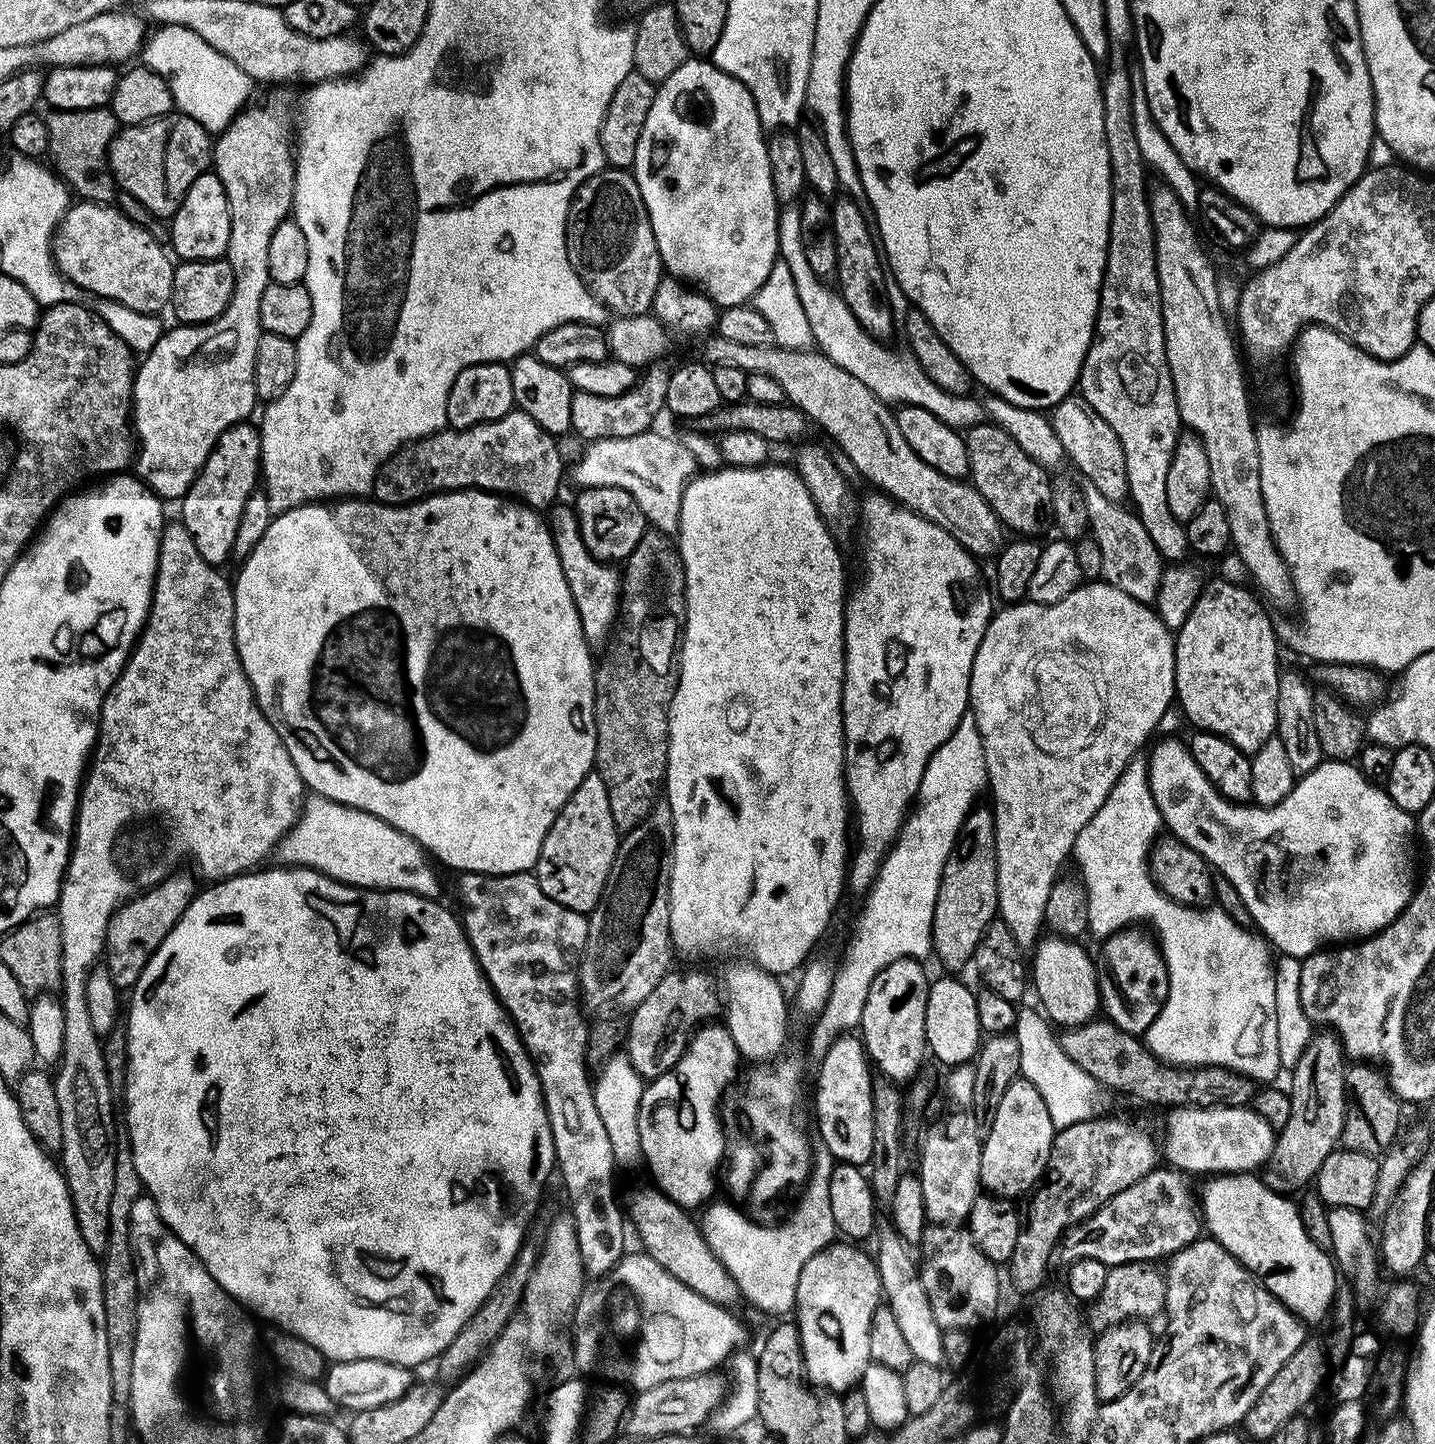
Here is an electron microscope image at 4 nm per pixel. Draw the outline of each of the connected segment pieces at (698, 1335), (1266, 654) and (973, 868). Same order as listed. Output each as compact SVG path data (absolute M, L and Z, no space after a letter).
M637 1250L636 1253L625 1254L620 1257L620 1261L611 1265L608 1272L601 1280L596 1280L587 1285L580 1293L580 1300L576 1303L576 1315L574 1317L574 1329L576 1328L576 1364L580 1368L596 1368L604 1359L608 1359L608 1368L612 1371L612 1376L616 1380L625 1380L632 1387L632 1390L658 1386L662 1382L670 1382L674 1378L694 1378L701 1376L703 1372L716 1372L719 1364L729 1359L741 1347L740 1344L747 1338L748 1332L735 1320L733 1313L722 1305L716 1305L712 1301L704 1300L702 1294L698 1294L688 1285L680 1283L678 1278L668 1273L662 1265L659 1265L654 1258L648 1256L643 1251Z
M1209 579L1203 585L1203 592L1194 602L1185 624L1175 633L1174 678L1179 711L1187 723L1189 720L1193 724L1193 729L1218 734L1234 742L1238 750L1251 754L1276 735L1278 678L1282 665L1276 657L1276 628L1264 609L1265 601L1251 587L1248 588L1231 584L1228 580Z
M984 806L973 807L972 811L969 812L968 817L964 819L964 824L960 827L960 836L956 840L956 844L952 847L952 853L950 858L946 858L946 866L942 870L942 882L938 886L938 902L934 902L934 926L932 927L932 950L935 956L935 959L940 959L940 964L944 968L949 968L949 973L956 974L959 968L964 968L973 963L976 947L978 942L982 938L982 934L986 930L986 926L990 926L990 922L994 919L997 919L998 909L1000 903L998 902L998 866L996 865L996 825L992 819L992 810L991 807Z

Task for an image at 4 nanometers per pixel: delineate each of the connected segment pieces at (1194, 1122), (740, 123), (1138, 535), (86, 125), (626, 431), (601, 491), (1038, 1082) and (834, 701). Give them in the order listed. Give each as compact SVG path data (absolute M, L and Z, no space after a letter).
M1177 1106L1167 1114L1168 1125L1164 1128L1164 1140L1162 1136L1162 1156L1173 1169L1185 1174L1252 1174L1267 1165L1272 1156L1272 1147L1276 1145L1277 1133L1248 1106Z
M689 58L685 64L678 66L670 78L658 85L656 97L650 106L650 114L646 114L646 122L642 126L642 134L638 138L638 150L632 163L631 171L638 182L638 190L644 199L646 210L650 214L650 226L654 230L654 238L658 242L660 262L668 268L673 277L687 282L703 291L704 295L716 305L717 309L733 308L739 304L747 304L753 299L756 291L770 278L770 270L780 255L778 201L774 194L774 186L770 178L770 162L768 161L768 145L765 129L760 127L758 110L754 106L754 98L742 82L738 82L730 74L726 74L715 64L704 58Z
M1081 483L1086 499L1090 534L1101 547L1103 581L1143 604L1155 603L1161 584L1164 559L1136 514L1119 501L1110 500L1093 483Z
M111 107L74 110L73 112L49 111L44 116L48 127L47 155L52 156L51 167L58 173L59 179L76 192L81 201L94 204L111 205L118 196L118 185L112 173L108 171L108 147L116 136L118 125Z
M664 362L647 365L646 371L637 379L634 387L626 394L618 394L614 398L573 391L570 402L572 432L580 435L584 442L591 442L610 438L630 438L634 434L649 431L655 425L652 423L655 422L656 415L665 411L669 371L669 365L664 365Z
M598 486L577 491L574 507L582 542L594 558L605 562L623 562L638 545L645 543L644 531L649 531L648 519L638 502L618 486Z
M1021 1011L1016 1018L1014 1035L1021 1054L1019 1075L1028 1080L1042 1094L1042 1102L1046 1102L1046 1110L1050 1110L1050 1122L1057 1128L1074 1126L1083 1120L1093 1119L1096 1108L1095 1092L1097 1085L1090 1074L1069 1063L1059 1039L1052 1038L1048 1032L1036 1032L1036 1016L1032 1012Z
M721 467L707 474L697 475L684 487L680 514L678 517L678 551L684 563L686 578L686 607L684 607L684 630L678 653L678 671L680 681L676 683L676 693L668 715L668 770L666 773L666 799L674 818L674 854L672 855L672 877L670 878L670 934L672 947L684 956L716 956L719 952L732 952L737 948L745 952L747 959L763 972L781 974L795 973L813 955L812 947L824 936L828 923L832 920L832 911L840 904L840 895L846 892L846 881L850 867L850 801L848 789L844 782L844 727L842 726L842 690L844 689L844 606L846 587L844 588L844 560L840 557L837 540L828 532L823 518L818 514L806 486L800 475L791 467L772 468L733 468Z

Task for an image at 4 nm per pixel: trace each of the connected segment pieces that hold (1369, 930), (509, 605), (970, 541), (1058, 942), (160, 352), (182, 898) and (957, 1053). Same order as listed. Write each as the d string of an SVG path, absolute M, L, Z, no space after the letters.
M1164 738L1164 741L1153 750L1152 756L1147 757L1150 794L1160 811L1163 827L1171 835L1186 842L1186 846L1190 846L1190 850L1197 852L1219 875L1221 872L1232 883L1232 888L1240 895L1245 910L1252 915L1253 922L1257 924L1255 927L1259 929L1265 941L1277 953L1299 958L1312 956L1315 952L1321 951L1322 946L1336 946L1341 942L1356 942L1361 938L1367 938L1381 932L1403 914L1404 907L1412 900L1413 891L1418 883L1417 869L1416 872L1412 869L1414 816L1413 813L1397 806L1379 783L1368 780L1355 763L1325 758L1321 760L1313 772L1297 779L1296 785L1292 787L1290 794L1286 794L1286 798L1282 802L1278 802L1273 808L1262 808L1248 804L1234 804L1225 796L1220 795L1219 790L1206 778L1206 774L1202 774L1202 770L1198 770L1198 762L1194 762L1187 743L1183 739L1181 741L1172 739L1176 738Z
M465 490L465 491L462 491L462 492L442 492L442 493L439 493L439 494L429 494L429 495L427 495L427 496L425 496L425 497L424 497L424 499L422 499L422 500L417 500L417 501L415 501L415 502L413 502L413 503L410 503L410 504L401 504L401 505L399 505L399 506L397 506L397 505L394 505L394 504L382 504L382 503L379 503L379 502L371 502L371 503L372 503L372 504L367 504L367 503L368 503L368 502L369 502L369 501L368 501L368 500L367 500L367 499L364 499L364 498L344 498L344 499L341 499L341 500L340 500L340 501L339 501L339 502L317 502L317 503L315 503L315 504L303 504L303 505L302 505L302 506L301 506L301 508L291 508L291 509L290 509L290 510L286 510L286 511L285 511L285 512L281 512L281 513L279 513L279 514L276 514L276 515L273 515L273 517L272 517L272 521L271 521L271 522L270 522L270 526L269 526L269 527L268 527L268 529L267 529L267 530L266 530L266 534L262 534L262 542L258 542L258 546L254 546L254 550L253 550L253 551L252 551L252 553L250 553L250 554L249 554L249 556L247 556L247 557L246 557L246 559L244 559L244 560L243 560L243 561L242 561L242 563L241 563L241 564L240 564L240 565L239 565L239 567L240 567L240 573L238 573L238 574L237 574L237 576L234 576L234 591L235 591L235 594L236 594L236 649L237 649L237 650L238 650L238 654L239 654L239 655L240 655L240 661L241 661L241 662L242 662L242 670L246 670L246 678L247 678L247 679L248 679L248 681L249 681L249 682L250 682L250 686L251 686L251 687L252 687L252 689L253 689L253 690L254 690L254 694L255 694L255 695L256 695L256 705L258 705L258 707L260 707L260 708L261 708L261 709L262 709L262 710L263 710L263 711L264 711L264 714L265 714L265 716L267 716L267 717L268 717L268 722L269 722L269 725L270 725L270 727L271 727L271 729L272 729L272 731L273 731L273 732L275 732L275 733L276 733L276 735L277 735L277 736L280 736L280 737L281 737L281 738L282 738L282 742L283 742L283 743L284 743L284 745L285 745L285 746L286 746L286 750L287 750L287 751L288 751L288 753L289 753L289 754L290 754L290 758L291 758L291 759L292 759L292 761L293 761L293 762L294 762L294 766L295 766L295 767L296 767L296 769L297 769L297 770L298 770L298 774L299 774L299 775L300 775L300 777L302 777L302 779L304 779L304 782L305 782L305 785L307 785L307 787L308 787L308 788L309 788L309 789L311 789L311 791L312 791L312 792L313 792L313 793L315 793L315 795L317 795L317 796L324 796L324 797L325 797L325 798L327 798L327 800L333 800L333 801L334 801L334 802L338 802L338 803L339 803L339 804L344 804L344 805L346 805L346 807L347 807L347 808L357 808L357 809L358 809L358 810L362 810L362 811L363 811L363 812L369 812L369 813L370 813L370 814L374 814L374 815L375 815L375 816L377 816L377 818L379 818L379 820L381 820L381 821L382 821L382 822L386 822L386 823L387 823L387 824L388 824L388 825L389 825L389 826L391 826L391 828L396 828L396 829L397 829L397 830L399 830L399 832L402 832L402 833L404 833L404 835L405 835L405 836L407 836L407 837L408 837L408 839L410 839L410 840L415 840L415 841L416 841L416 843L417 843L417 844L419 844L419 845L420 845L420 847L421 847L421 848L423 848L423 849L424 849L424 851L425 851L425 853L428 853L428 854L431 854L431 855L432 855L432 856L433 856L433 857L435 857L435 856L434 856L434 855L436 855L436 856L437 856L437 858L438 858L438 859L440 859L440 860L441 860L441 862L442 862L442 863L444 863L444 864L445 864L445 866L446 866L446 867L448 867L448 868L456 868L456 869L455 869L455 871L456 871L456 872L457 872L457 873L461 873L461 872L484 872L484 873L485 873L485 874L486 874L486 875L487 875L487 876L505 876L505 875L506 875L506 873L507 873L507 872L526 872L526 871L529 871L529 870L532 870L532 869L535 869L535 866L536 866L536 859L537 859L537 858L538 858L538 854L539 854L539 853L540 853L540 851L541 851L541 850L542 850L542 842L543 842L543 841L544 841L544 839L545 839L545 838L546 838L546 834L547 834L547 833L548 833L548 831L549 831L549 830L550 830L550 826L551 826L551 825L552 825L552 823L553 823L553 822L554 822L554 818L555 818L555 817L556 817L556 816L557 816L557 814L559 814L559 813L560 813L560 811L561 811L561 810L562 810L562 806L563 806L563 805L564 805L564 804L565 804L565 802L567 802L567 801L568 801L568 799L569 799L569 798L570 798L570 794L571 794L571 793L572 793L572 792L573 792L573 790L575 790L575 788L576 788L576 787L577 787L577 786L578 786L578 782L582 782L582 778L583 778L583 777L584 777L584 775L586 775L586 773L587 773L587 772L590 772L590 771L593 771L593 768L594 768L594 765L595 765L595 762L596 762L596 673L595 673L595 671L594 671L594 660L593 660L593 664L592 664L592 656L594 656L594 652L593 652L593 649L591 649L591 648L589 648L589 646L588 646L588 643L587 643L587 642L586 642L586 638L585 638L585 637L584 637L584 631L582 631L582 629L580 629L580 619L579 619L579 618L578 618L578 610L577 610L577 609L576 609L576 607L575 607L575 606L574 606L574 598L573 598L573 597L572 597L572 595L571 595L571 594L570 594L570 586L566 586L566 574L562 574L562 562L558 562L558 550L554 550L554 542L553 542L553 541L552 541L552 533L551 533L551 532L549 532L549 530L548 530L548 525L547 525L547 523L545 523L545 521L544 521L544 520L543 520L543 519L541 519L541 517L540 517L540 520L539 520L539 518L538 518L538 517L536 517L536 516L539 516L539 515L537 515L537 513L536 513L536 512L535 512L535 511L533 511L533 509L531 509L531 508L529 508L529 507L527 507L527 506L525 506L525 505L523 505L523 504L521 504L521 503L519 503L519 502L513 502L513 501L512 501L512 500L511 500L511 499L508 499L508 498L505 498L505 497L503 497L503 496L501 496L501 495L499 495L499 494L493 494L493 493L491 493L491 492L482 492L482 491L479 491L479 490Z
M719 334L709 335L704 342L703 363L738 366L743 372L774 378L774 382L782 386L785 401L803 412L815 427L817 424L848 455L849 462L870 483L880 484L879 491L897 505L942 526L946 534L953 536L977 558L995 557L1004 547L1004 523L996 517L982 494L978 494L971 483L950 478L922 462L922 458L910 450L910 442L902 438L895 411L819 350L799 352L779 346L742 346L740 342L730 342Z
M1055 934L1045 935L1030 956L1030 980L1045 1014L1065 1029L1085 1024L1101 1011L1096 965L1080 942Z
M268 104L265 108L252 108L253 106L245 107L239 114L233 118L232 123L215 137L214 147L212 150L212 158L214 161L214 171L216 176L222 182L222 186L226 190L226 198L228 199L228 209L230 210L230 242L228 243L228 251L226 259L232 263L234 270L234 294L230 298L230 306L226 306L226 310L218 318L214 318L205 324L180 324L176 328L169 327L161 336L160 341L147 352L147 354L139 361L136 376L132 380L132 411L130 413L130 427L134 433L135 439L138 441L138 451L134 456L134 472L139 479L143 480L157 496L165 501L179 501L188 493L188 488L194 482L194 478L200 473L200 468L206 462L206 458L210 454L210 450L218 442L220 435L230 426L235 424L243 424L249 419L248 416L255 410L258 405L258 397L256 387L254 386L254 358L258 354L258 338L262 331L260 327L260 319L258 318L258 305L262 302L262 294L269 284L268 267L270 266L270 238L274 235L274 230L278 230L278 226L282 221L289 219L292 212L292 199L294 198L294 190L296 189L296 158L294 155L294 126L288 122L288 112L280 104Z
M173 874L167 876L161 884L156 884L146 892L139 893L135 898L121 903L116 913L110 918L102 960L110 970L110 978L118 990L130 990L142 978L142 970L146 970L146 962L162 946L166 934L182 918L192 897L198 891L198 885L188 876Z
M960 978L933 979L926 998L926 1048L947 1066L972 1064L982 1045L982 1033L978 1022L976 992L968 989Z

